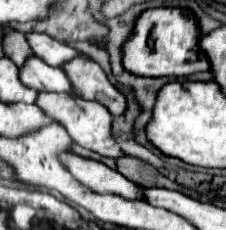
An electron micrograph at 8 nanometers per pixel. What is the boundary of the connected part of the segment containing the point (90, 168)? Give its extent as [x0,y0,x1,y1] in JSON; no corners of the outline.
[62,152,146,200]

